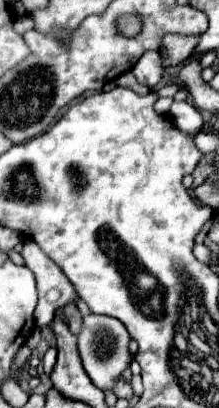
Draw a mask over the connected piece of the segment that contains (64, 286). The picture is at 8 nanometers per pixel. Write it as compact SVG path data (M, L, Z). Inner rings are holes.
M32 239L24 241L22 257L28 269L36 275L38 283L38 305L34 311L36 325L48 325L60 307L76 299L76 291L62 269L40 249L40 245Z

